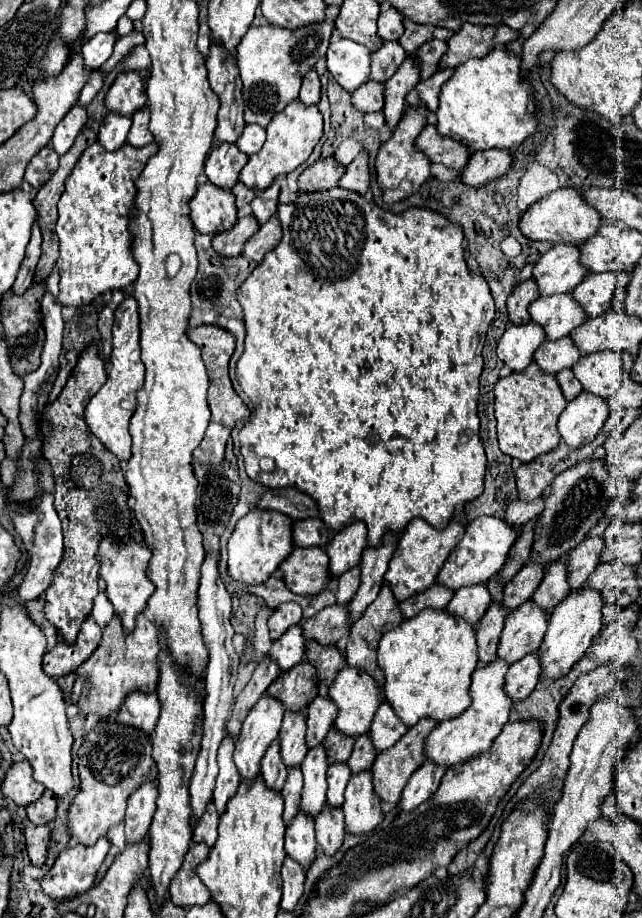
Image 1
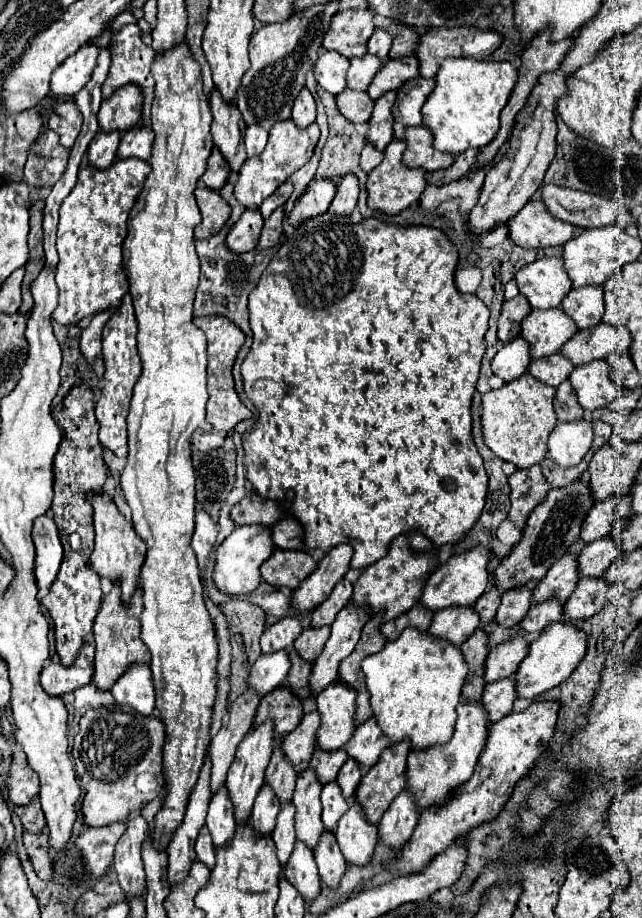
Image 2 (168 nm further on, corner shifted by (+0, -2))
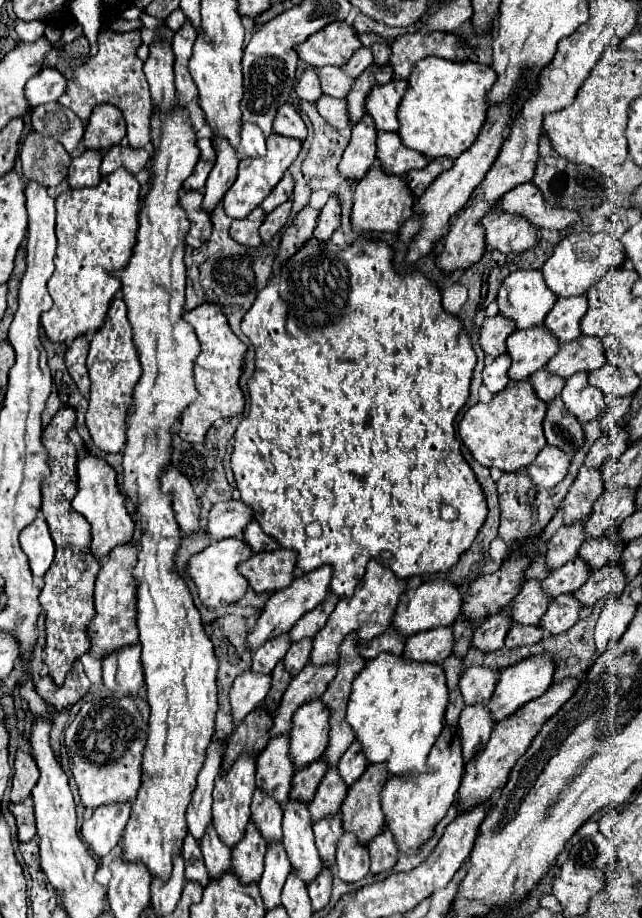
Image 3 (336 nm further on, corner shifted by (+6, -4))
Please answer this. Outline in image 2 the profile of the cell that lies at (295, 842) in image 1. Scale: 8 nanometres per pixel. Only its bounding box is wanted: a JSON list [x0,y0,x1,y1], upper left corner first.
[285,842,321,902]

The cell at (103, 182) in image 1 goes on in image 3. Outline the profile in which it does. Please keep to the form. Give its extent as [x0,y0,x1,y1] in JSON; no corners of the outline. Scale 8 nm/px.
[41,168,141,344]

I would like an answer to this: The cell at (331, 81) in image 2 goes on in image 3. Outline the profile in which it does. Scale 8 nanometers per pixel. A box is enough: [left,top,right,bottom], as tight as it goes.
[295,66,323,102]

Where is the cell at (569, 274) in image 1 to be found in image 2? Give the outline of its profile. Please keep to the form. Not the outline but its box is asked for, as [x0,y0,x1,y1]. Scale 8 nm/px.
[515,258,571,310]

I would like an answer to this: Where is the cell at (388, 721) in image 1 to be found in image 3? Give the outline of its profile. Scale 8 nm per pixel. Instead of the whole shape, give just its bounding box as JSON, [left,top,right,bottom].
[337,740,367,784]

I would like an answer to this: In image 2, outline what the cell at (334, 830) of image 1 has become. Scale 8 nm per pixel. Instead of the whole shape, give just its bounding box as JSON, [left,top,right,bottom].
[315,832,347,890]

